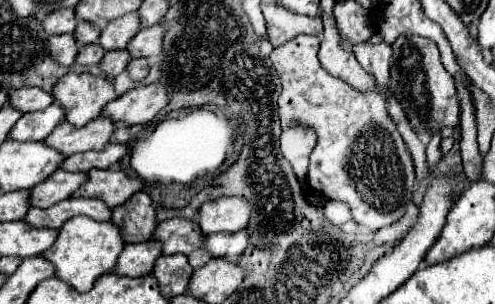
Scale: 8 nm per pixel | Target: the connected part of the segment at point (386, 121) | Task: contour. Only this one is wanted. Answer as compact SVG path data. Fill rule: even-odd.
M301 34L275 48L269 56L281 80L281 96L277 100L281 128L299 122L317 130L319 142L311 152L307 186L323 200L345 202L359 226L379 230L405 216L415 184L411 154L387 112L385 90L389 86L391 46L367 42L357 46L359 64L375 78L377 90L373 92L361 92L331 76L321 68L317 52L319 38Z

